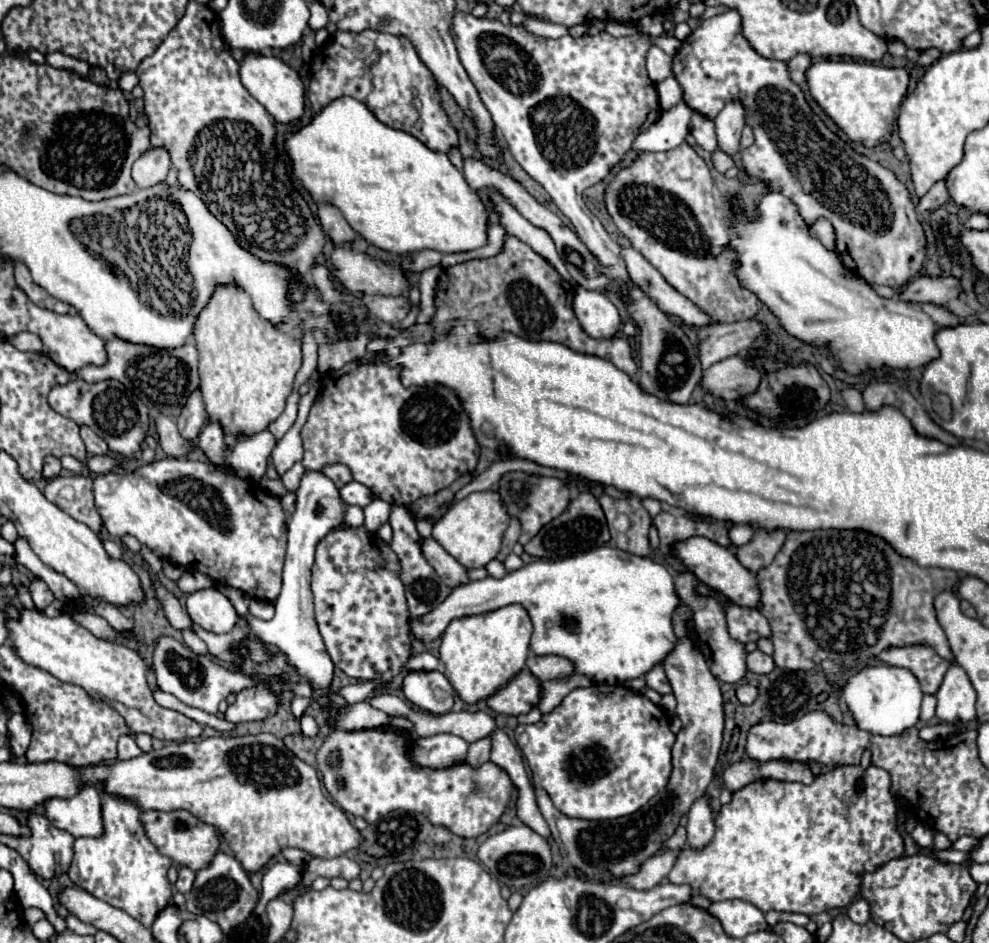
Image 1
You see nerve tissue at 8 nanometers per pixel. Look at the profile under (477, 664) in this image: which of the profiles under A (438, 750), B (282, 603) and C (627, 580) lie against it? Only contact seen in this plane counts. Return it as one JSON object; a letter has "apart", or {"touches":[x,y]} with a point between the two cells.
{"A":"apart","B":"apart","C":{"touches":[495,610]}}

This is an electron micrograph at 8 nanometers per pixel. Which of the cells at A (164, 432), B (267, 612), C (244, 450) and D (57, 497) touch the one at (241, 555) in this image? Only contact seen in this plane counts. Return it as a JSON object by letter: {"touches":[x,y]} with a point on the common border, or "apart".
{"A":{"touches":[173,456]},"B":{"touches":[263,599]},"C":{"touches":[239,475]},"D":{"touches":[95,504]}}

